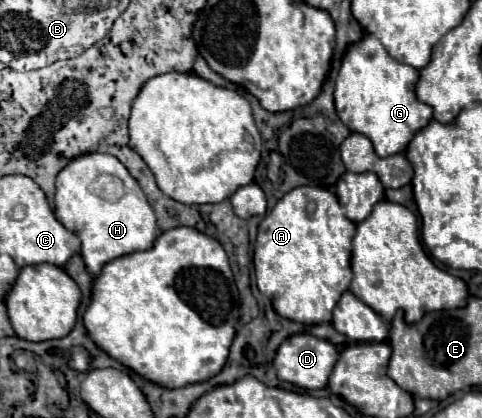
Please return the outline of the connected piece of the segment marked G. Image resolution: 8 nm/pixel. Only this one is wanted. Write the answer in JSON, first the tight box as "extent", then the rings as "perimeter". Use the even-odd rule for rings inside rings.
{"extent":[334,34,432,156],"perimeter":[[[366,34],[360,42],[348,46],[336,78],[334,104],[340,120],[358,134],[364,134],[374,144],[378,156],[404,152],[410,138],[432,120],[432,110],[418,102],[414,84],[418,70],[390,58],[374,34]]]}

